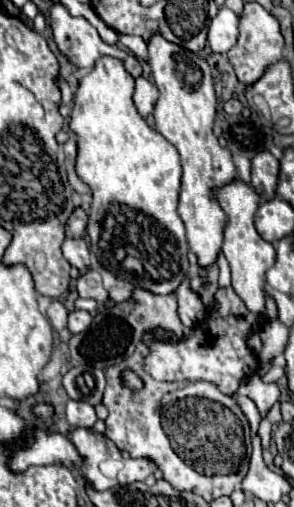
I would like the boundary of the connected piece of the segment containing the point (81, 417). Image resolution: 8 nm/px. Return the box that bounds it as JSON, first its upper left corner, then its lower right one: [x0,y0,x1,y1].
[67,399,97,429]

